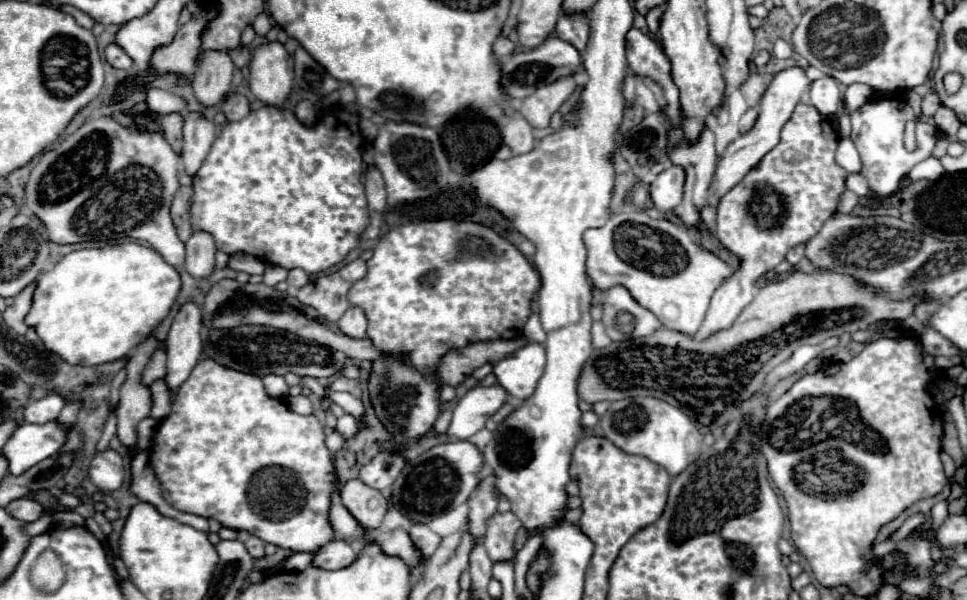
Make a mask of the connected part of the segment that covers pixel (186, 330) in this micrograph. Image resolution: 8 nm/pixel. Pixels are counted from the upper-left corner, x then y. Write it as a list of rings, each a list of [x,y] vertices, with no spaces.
[[[187,301],[179,307],[177,315],[173,317],[171,329],[175,337],[167,337],[167,385],[177,391],[181,383],[189,377],[191,369],[201,359],[201,311],[199,305]]]

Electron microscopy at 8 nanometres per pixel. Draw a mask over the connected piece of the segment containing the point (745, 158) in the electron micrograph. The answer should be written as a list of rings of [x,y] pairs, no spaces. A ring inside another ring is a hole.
[[[797,65],[783,69],[783,71],[779,71],[779,73],[773,77],[773,81],[769,83],[769,87],[767,87],[767,91],[765,91],[765,95],[763,95],[763,99],[761,99],[761,103],[759,103],[759,107],[757,107],[759,117],[757,117],[755,127],[753,127],[751,131],[747,131],[745,135],[737,137],[737,139],[723,151],[723,155],[721,155],[719,161],[717,161],[717,185],[715,185],[717,197],[721,197],[723,193],[727,193],[733,185],[737,185],[737,183],[745,177],[745,173],[747,173],[751,167],[755,167],[755,165],[763,159],[763,155],[769,153],[769,151],[779,143],[779,131],[781,131],[781,127],[789,121],[789,117],[793,115],[793,109],[797,107],[797,103],[801,101],[805,89],[807,89],[809,85],[811,85],[811,81],[809,81],[805,69],[801,69],[801,67],[797,67]]]

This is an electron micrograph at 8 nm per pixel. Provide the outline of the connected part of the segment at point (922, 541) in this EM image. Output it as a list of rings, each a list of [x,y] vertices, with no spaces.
[[[927,531],[923,537],[917,537],[917,535],[911,535],[911,537],[907,537],[907,539],[903,539],[903,541],[899,541],[899,549],[905,553],[905,557],[907,557],[907,561],[911,563],[911,565],[915,565],[915,567],[919,567],[919,569],[929,569],[935,561],[931,559],[931,553],[929,553],[929,541],[927,541],[927,537],[931,535],[933,531]]]

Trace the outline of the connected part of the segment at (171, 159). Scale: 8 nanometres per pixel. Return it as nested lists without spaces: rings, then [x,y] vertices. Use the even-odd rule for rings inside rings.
[[[111,117],[83,123],[55,149],[43,153],[25,183],[25,205],[29,213],[45,223],[53,243],[119,241],[127,237],[147,241],[163,259],[181,267],[185,243],[177,237],[171,221],[171,201],[179,183],[181,159],[157,133],[135,133],[135,125],[121,127]]]

